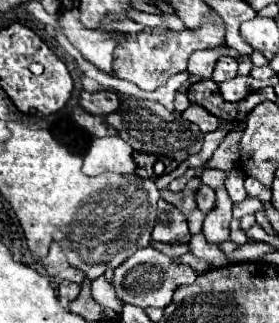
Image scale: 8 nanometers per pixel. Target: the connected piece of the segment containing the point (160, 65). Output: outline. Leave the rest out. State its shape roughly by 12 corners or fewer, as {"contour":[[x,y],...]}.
{"contour":[[222,19],[192,31],[134,33],[114,75],[144,91],[186,71],[198,49],[224,45]]}

